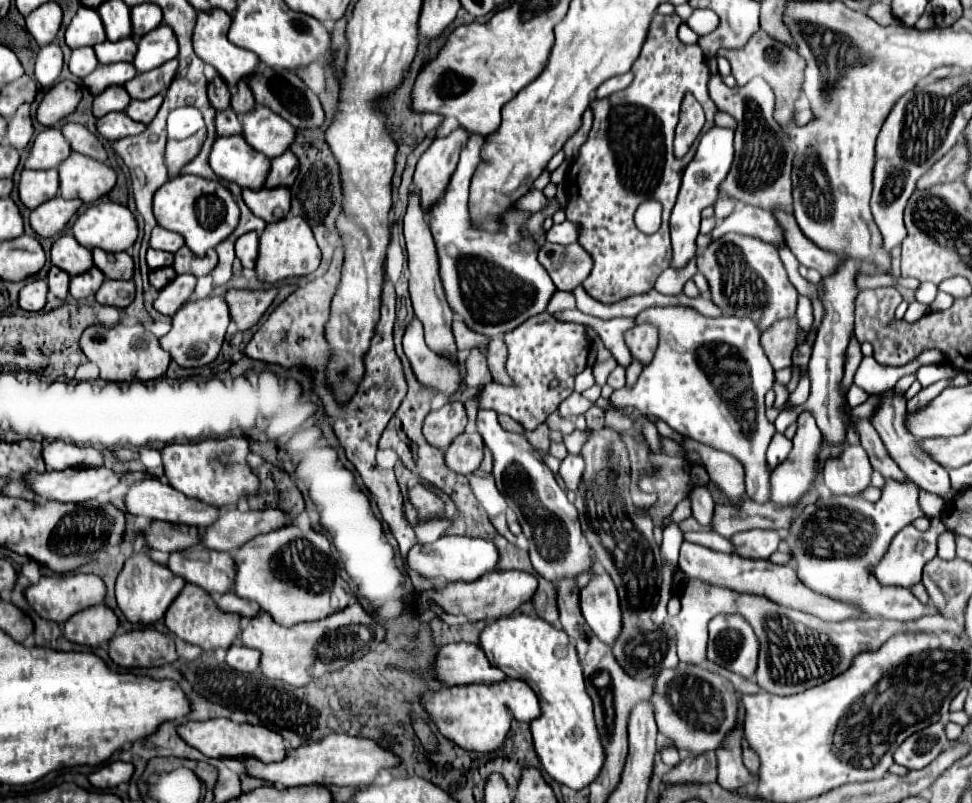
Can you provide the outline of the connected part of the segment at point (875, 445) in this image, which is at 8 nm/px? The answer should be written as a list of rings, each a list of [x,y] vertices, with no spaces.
[[[866,418],[856,420],[856,432],[860,434],[860,444],[866,450],[874,470],[878,470],[884,478],[892,478],[896,482],[908,482],[906,474],[896,466],[896,462],[892,462],[892,458],[888,458],[888,452],[870,420]]]

